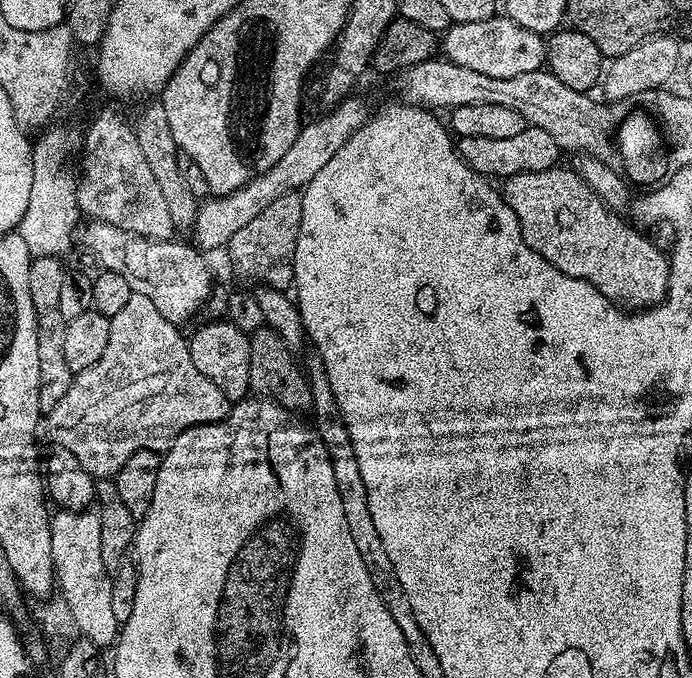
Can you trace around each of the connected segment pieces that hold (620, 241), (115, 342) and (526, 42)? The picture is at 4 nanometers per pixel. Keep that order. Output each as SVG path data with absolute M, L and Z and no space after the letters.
M563 166L554 168L547 168L545 172L523 172L517 176L509 176L503 181L504 188L502 187L502 195L504 201L508 203L508 208L514 210L514 214L520 220L520 229L522 230L522 238L526 242L526 246L530 246L530 250L534 250L538 254L542 254L542 258L546 258L546 262L553 264L558 271L566 274L570 278L578 278L585 284L592 284L600 293L615 302L617 305L623 306L628 310L643 310L645 308L655 308L656 305L664 301L665 296L668 294L668 271L669 271L669 257L659 252L646 237L640 232L635 232L626 221L623 220L623 215L617 214L615 211L609 209L602 198L598 198L598 194L594 194L592 187L587 184L580 177L579 171L573 170Z
M133 292L130 302L126 302L123 310L111 316L110 343L102 353L102 358L90 366L90 370L75 373L70 390L62 394L62 402L58 402L46 414L46 428L53 445L70 450L78 462L94 478L112 478L122 466L126 466L126 458L138 450L145 448L161 454L186 430L199 424L209 424L224 420L228 416L230 402L194 366L194 358L190 358L188 340L180 333L177 325L170 323L158 310L154 310L154 302L142 294Z
M497 14L482 22L453 23L442 36L442 52L466 70L478 70L490 78L518 78L518 74L541 71L546 64L546 40L534 30L518 26L507 15Z

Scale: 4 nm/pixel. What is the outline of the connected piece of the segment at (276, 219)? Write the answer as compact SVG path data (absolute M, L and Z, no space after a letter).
M300 192L282 194L275 202L270 202L262 214L256 215L251 222L246 222L234 238L226 245L228 260L232 268L244 280L257 280L260 286L280 286L292 274L294 250L302 226L302 195Z

